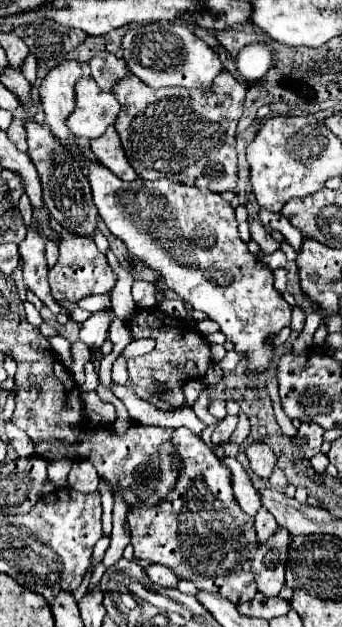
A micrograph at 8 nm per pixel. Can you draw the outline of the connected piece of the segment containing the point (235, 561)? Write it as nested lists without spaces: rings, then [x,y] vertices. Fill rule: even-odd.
[[[176,428],[172,444],[182,458],[178,482],[158,506],[130,506],[128,526],[134,558],[168,566],[178,578],[190,580],[198,590],[230,598],[234,604],[252,600],[256,590],[250,558],[258,550],[254,518],[248,516],[232,492],[230,468],[188,428]]]

